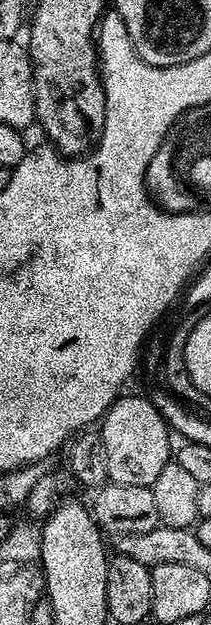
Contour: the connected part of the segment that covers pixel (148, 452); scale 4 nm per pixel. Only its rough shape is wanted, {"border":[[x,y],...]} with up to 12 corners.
{"border":[[131,394],[101,419],[108,479],[151,486],[173,458],[150,397]]}

